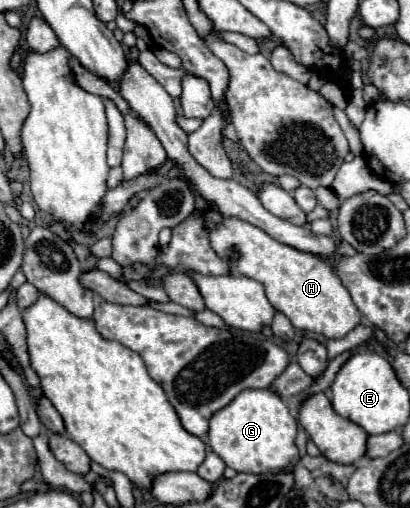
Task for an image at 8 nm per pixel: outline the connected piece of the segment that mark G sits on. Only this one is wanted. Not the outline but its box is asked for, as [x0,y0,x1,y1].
[208,390,300,474]

